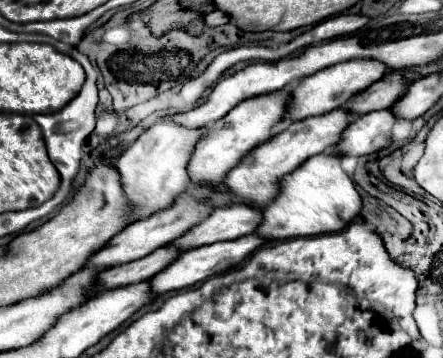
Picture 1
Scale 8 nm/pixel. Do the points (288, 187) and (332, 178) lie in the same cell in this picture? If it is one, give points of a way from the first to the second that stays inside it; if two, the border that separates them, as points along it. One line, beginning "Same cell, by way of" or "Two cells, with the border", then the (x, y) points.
Same cell, by way of (298, 184)

